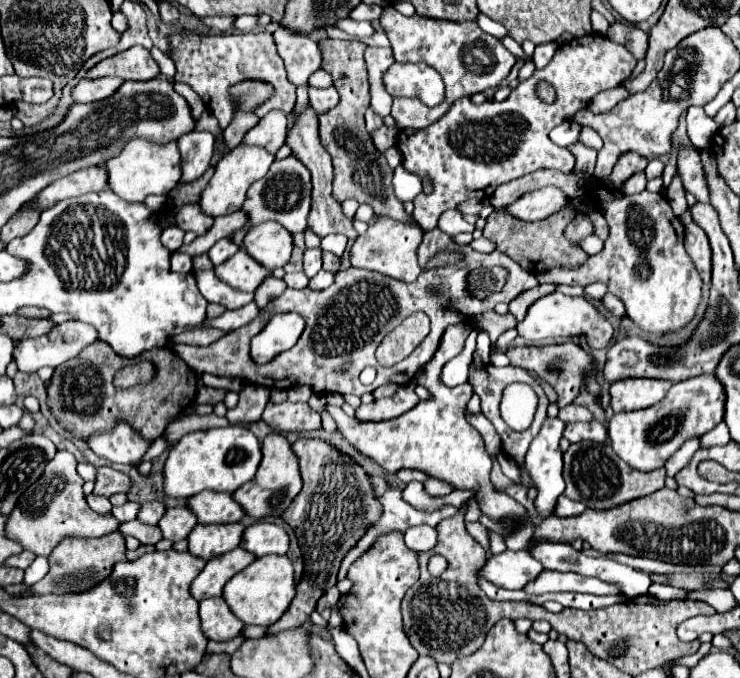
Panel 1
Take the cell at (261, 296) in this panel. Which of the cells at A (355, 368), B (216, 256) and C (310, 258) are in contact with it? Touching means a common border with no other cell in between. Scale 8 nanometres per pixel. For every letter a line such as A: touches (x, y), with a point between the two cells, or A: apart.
A: touches (272, 299)
B: apart
C: apart

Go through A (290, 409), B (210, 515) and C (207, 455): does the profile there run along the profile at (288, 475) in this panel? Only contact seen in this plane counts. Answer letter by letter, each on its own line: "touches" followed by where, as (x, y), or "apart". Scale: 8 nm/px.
A: touches (277, 431)
B: touches (239, 504)
C: touches (255, 472)

